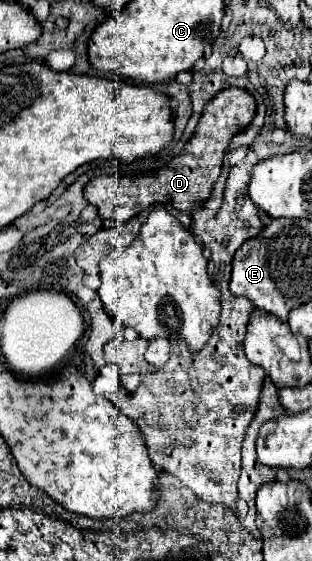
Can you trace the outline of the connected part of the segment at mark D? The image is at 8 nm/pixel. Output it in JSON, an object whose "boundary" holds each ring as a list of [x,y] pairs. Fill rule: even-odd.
{"boundary":[[[225,88],[209,104],[197,124],[193,138],[185,144],[183,152],[174,157],[164,167],[150,173],[137,176],[119,176],[117,174],[93,178],[85,188],[85,198],[89,204],[97,206],[97,212],[103,220],[127,222],[139,212],[151,208],[153,204],[173,206],[181,212],[189,212],[195,204],[209,200],[211,190],[221,174],[221,164],[225,150],[235,134],[245,130],[257,112],[255,98],[243,88]]]}

